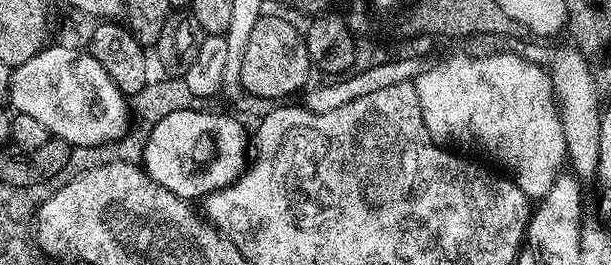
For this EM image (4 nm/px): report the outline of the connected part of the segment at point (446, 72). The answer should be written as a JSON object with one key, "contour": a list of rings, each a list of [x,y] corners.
{"contour":[[[515,52],[484,54],[481,58],[452,58],[429,70],[421,69],[414,81],[418,104],[422,108],[422,120],[436,145],[455,148],[460,152],[473,150],[476,154],[485,154],[489,158],[487,161],[497,162],[501,166],[497,167],[506,172],[515,186],[522,188],[529,200],[539,200],[550,192],[556,178],[565,169],[568,153],[554,87],[549,71],[543,65],[531,63]]]}

